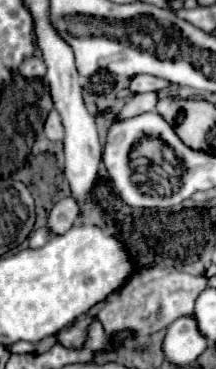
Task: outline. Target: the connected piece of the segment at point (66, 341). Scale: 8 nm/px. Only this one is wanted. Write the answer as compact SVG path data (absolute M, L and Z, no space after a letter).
M79 318L71 328L65 328L59 332L59 342L67 348L79 348L85 340L85 328L91 322L91 318Z

